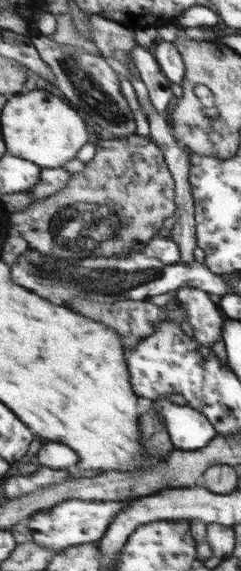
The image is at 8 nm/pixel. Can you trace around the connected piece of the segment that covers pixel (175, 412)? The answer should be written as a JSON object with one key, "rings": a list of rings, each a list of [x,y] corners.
{"rings":[[[162,398],[152,401],[146,411],[156,411],[163,418],[176,450],[201,450],[218,436],[211,420],[190,405],[178,405]]]}

